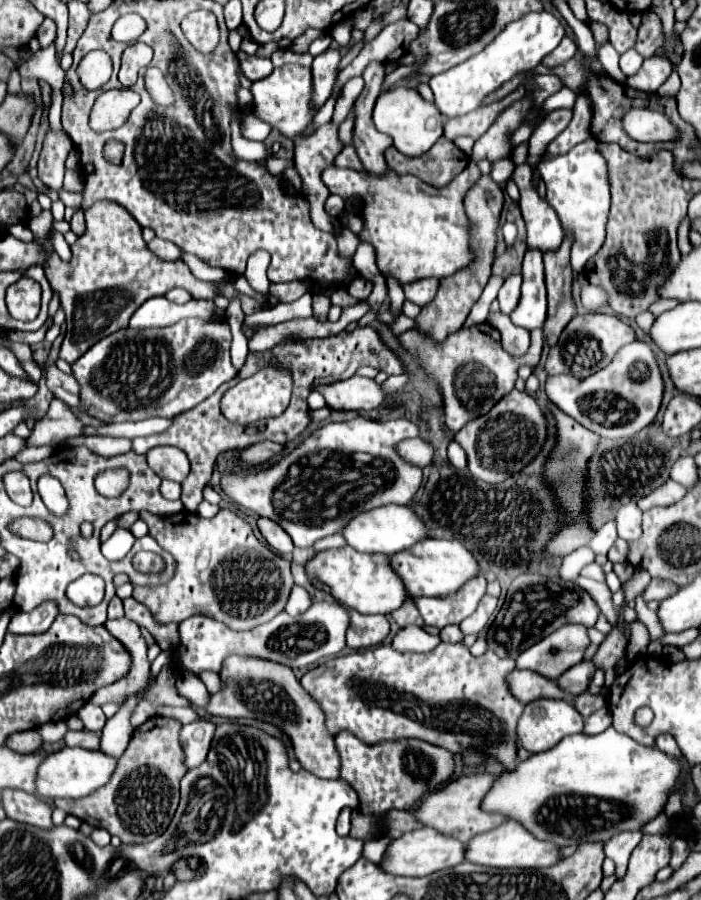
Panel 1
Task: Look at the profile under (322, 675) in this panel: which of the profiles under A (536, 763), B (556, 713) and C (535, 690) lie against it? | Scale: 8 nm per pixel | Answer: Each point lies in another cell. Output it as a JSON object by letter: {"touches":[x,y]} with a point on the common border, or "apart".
{"A":{"touches":[512,769]},"B":{"touches":[517,724]},"C":{"touches":[510,691]}}

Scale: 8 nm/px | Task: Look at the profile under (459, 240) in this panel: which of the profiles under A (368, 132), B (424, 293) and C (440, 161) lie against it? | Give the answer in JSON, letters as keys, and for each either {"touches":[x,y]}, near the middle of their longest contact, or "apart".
{"A":{"touches":[375,172]},"B":{"touches":[421,279]},"C":{"touches":[423,180]}}

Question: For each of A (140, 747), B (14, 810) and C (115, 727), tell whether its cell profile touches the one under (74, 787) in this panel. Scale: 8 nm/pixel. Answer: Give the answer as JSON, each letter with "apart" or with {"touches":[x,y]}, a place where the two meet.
{"A":{"touches":[91,792]},"B":{"touches":[40,797]},"C":{"touches":[107,754]}}

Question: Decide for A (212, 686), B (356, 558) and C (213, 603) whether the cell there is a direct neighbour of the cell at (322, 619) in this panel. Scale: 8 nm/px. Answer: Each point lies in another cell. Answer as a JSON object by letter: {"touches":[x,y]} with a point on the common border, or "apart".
{"A":{"touches":[209,671]},"B":{"touches":[340,604]},"C":{"touches":[226,624]}}

